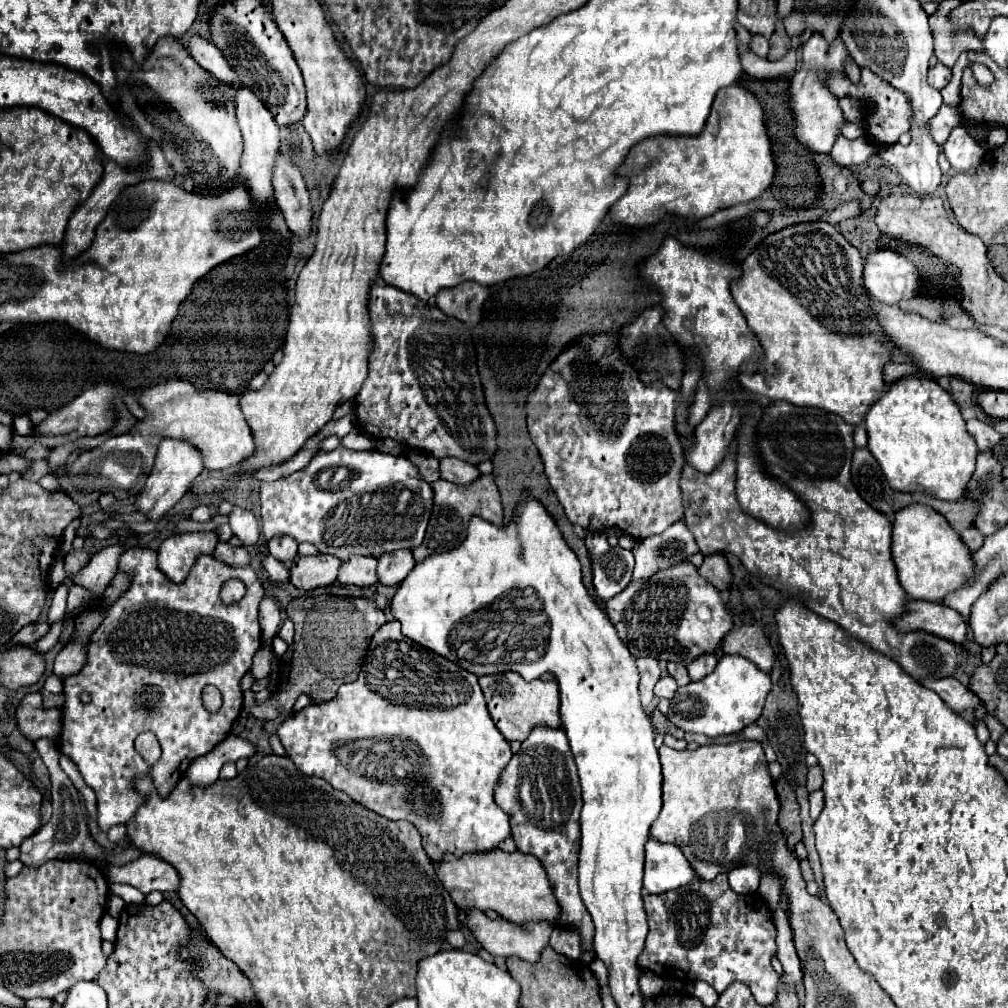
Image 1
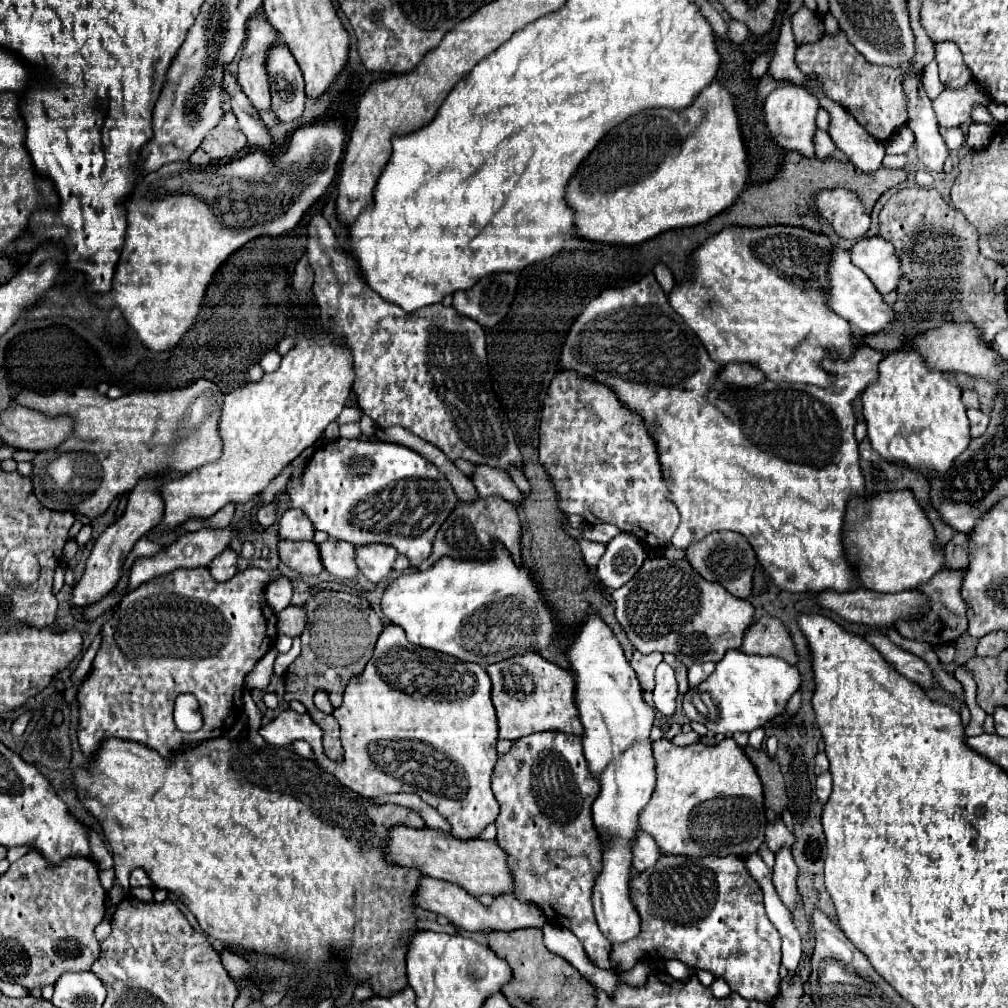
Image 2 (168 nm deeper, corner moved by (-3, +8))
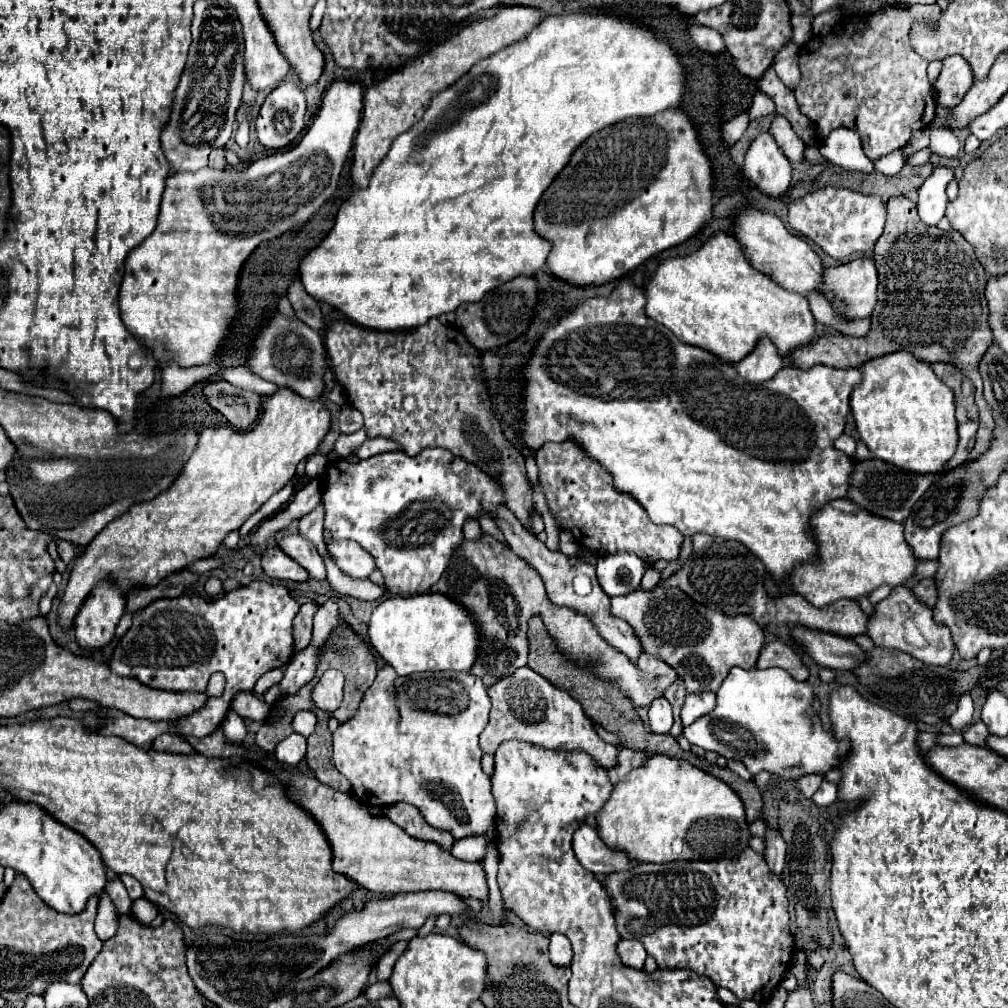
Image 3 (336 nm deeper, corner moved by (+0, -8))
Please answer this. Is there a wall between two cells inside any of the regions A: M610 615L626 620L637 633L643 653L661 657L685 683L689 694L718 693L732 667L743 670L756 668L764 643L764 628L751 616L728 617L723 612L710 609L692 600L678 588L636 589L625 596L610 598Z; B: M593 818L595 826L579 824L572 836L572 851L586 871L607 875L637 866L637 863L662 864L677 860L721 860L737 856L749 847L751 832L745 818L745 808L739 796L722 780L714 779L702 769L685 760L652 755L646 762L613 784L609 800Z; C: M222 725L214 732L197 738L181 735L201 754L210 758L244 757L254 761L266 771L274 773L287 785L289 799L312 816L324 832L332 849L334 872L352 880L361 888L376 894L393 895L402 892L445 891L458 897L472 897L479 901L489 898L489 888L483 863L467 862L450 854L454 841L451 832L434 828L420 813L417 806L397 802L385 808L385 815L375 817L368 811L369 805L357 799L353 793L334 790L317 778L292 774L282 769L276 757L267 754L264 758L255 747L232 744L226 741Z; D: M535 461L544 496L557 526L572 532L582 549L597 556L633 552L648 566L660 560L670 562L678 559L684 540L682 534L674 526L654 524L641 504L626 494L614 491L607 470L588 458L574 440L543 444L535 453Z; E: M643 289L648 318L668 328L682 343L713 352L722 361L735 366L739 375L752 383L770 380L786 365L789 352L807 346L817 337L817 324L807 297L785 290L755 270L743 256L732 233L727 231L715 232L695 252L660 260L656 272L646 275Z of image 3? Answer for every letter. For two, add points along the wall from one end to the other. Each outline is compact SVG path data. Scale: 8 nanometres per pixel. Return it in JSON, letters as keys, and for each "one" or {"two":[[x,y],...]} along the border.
{"A":"one","B":{"two":[[595,826],[597,835],[608,847],[622,851],[636,863]]},"C":{"two":[[385,815],[415,839],[435,842],[449,852]]},"D":"one","E":{"two":[[786,360],[779,354],[773,343],[766,336],[763,336],[734,365]]}}

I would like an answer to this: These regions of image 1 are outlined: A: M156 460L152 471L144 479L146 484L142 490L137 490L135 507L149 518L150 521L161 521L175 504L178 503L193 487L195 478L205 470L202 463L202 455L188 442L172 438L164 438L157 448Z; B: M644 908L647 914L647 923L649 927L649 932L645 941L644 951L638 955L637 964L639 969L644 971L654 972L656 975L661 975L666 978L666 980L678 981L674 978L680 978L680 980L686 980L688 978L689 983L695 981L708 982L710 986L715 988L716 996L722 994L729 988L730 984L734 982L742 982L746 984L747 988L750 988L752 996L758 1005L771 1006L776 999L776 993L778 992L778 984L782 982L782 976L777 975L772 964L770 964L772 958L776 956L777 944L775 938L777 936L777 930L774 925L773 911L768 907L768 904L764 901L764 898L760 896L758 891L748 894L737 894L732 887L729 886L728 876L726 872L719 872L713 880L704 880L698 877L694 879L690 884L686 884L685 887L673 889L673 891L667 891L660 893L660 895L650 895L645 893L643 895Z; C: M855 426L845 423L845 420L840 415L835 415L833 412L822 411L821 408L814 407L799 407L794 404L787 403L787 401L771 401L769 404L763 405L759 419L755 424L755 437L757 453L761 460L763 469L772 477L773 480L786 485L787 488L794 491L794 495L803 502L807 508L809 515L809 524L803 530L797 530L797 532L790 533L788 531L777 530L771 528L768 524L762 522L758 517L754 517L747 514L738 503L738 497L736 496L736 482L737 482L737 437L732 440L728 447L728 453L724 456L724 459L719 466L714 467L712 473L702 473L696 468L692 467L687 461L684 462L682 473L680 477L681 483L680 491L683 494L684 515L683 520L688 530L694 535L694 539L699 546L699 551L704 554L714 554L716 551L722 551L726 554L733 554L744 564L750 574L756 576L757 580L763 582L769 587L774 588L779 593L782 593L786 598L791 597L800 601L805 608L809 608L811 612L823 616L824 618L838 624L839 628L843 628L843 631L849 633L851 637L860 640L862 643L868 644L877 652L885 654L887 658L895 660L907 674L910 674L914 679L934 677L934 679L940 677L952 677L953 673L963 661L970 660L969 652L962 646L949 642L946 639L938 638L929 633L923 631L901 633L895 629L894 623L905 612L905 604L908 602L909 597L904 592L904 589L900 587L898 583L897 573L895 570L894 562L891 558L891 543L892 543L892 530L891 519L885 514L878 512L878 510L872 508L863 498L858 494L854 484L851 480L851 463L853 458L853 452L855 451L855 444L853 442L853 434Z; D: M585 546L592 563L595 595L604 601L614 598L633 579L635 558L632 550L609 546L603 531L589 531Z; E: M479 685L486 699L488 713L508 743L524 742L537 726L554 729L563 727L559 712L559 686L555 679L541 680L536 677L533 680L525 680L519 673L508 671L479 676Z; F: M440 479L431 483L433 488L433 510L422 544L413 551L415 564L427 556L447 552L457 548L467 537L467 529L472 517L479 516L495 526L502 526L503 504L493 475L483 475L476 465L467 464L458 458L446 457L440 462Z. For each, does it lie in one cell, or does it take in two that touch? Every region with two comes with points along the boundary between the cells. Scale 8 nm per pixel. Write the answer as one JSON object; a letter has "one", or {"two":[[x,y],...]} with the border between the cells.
{"A":"one","B":"one","C":"one","D":"one","E":"one","F":{"two":[[483,475],[480,475],[468,484],[458,484],[441,478]]}}

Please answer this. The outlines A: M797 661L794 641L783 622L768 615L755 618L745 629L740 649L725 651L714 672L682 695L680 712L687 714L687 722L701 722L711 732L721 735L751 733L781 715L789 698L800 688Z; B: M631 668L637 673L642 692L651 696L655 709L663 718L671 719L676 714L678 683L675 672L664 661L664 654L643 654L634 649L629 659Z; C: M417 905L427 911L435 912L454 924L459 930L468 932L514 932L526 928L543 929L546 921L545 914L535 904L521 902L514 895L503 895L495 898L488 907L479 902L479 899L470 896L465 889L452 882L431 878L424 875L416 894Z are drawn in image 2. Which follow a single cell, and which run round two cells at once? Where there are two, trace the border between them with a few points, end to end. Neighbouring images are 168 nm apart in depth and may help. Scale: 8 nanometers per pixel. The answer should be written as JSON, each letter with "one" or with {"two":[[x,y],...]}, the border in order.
{"A":{"two":[[739,649],[751,654],[774,655],[794,665]]},"B":{"two":[[663,661],[655,669],[652,692]]},"C":"one"}

